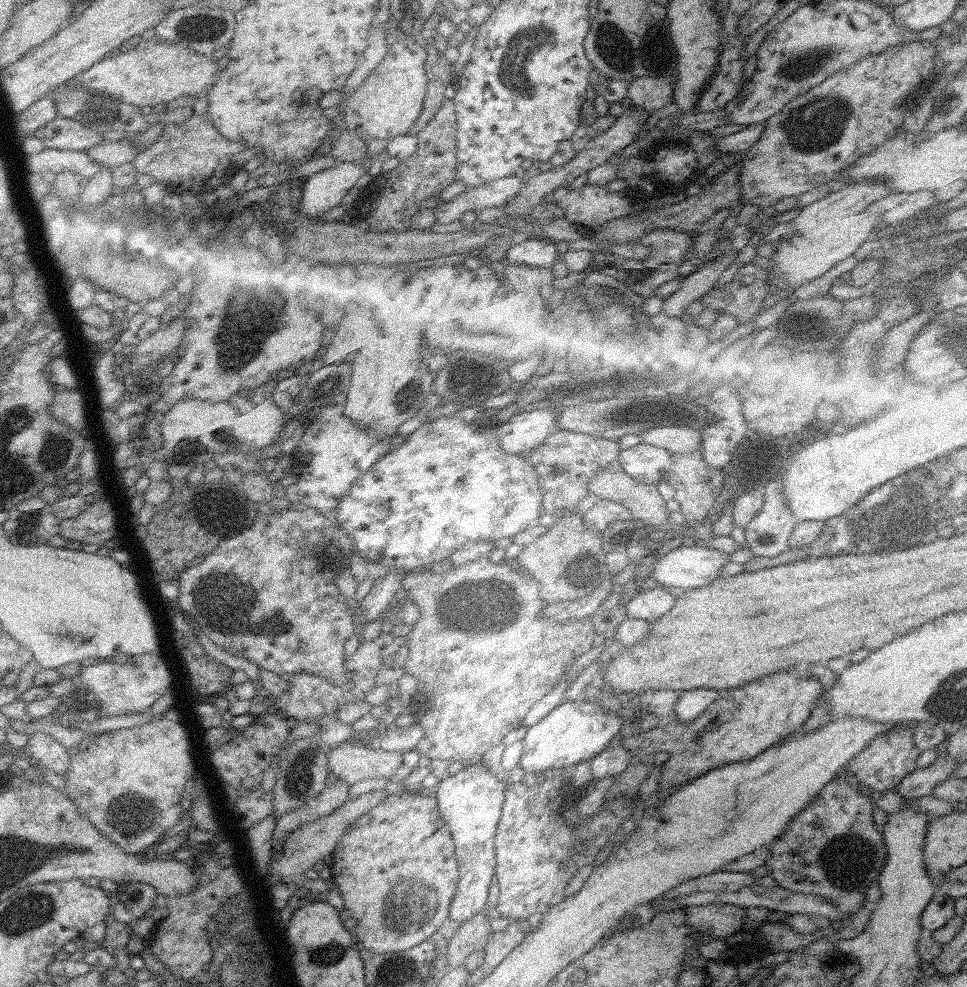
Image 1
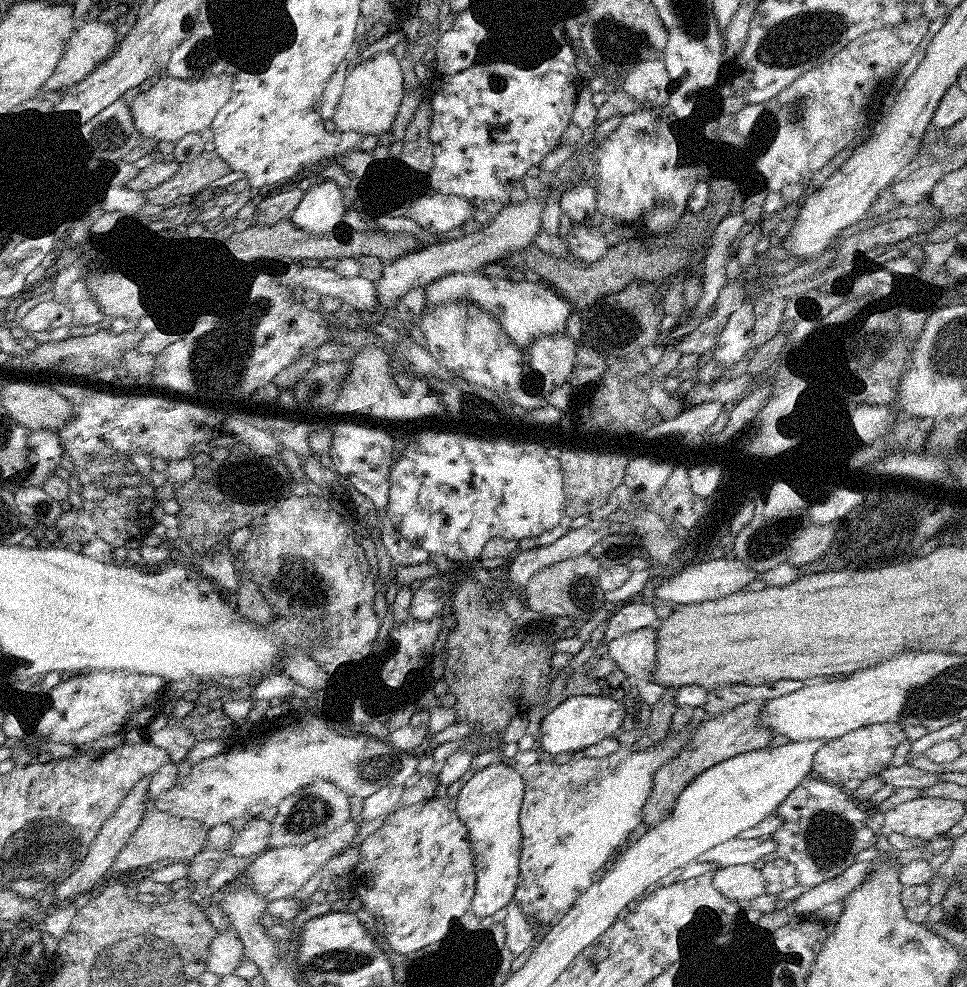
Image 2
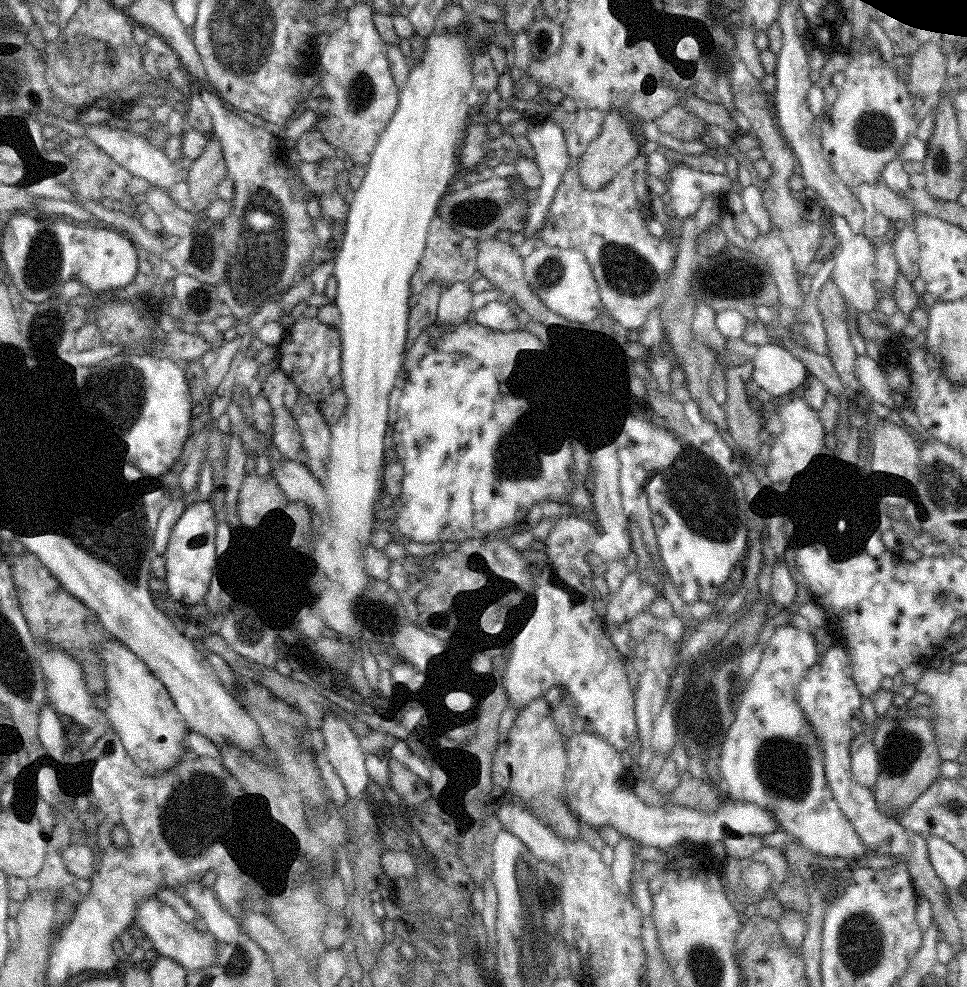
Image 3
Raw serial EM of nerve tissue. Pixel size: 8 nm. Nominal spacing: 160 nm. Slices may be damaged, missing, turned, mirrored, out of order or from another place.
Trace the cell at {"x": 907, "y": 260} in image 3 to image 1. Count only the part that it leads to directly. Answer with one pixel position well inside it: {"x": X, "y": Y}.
{"x": 63, "y": 134}

